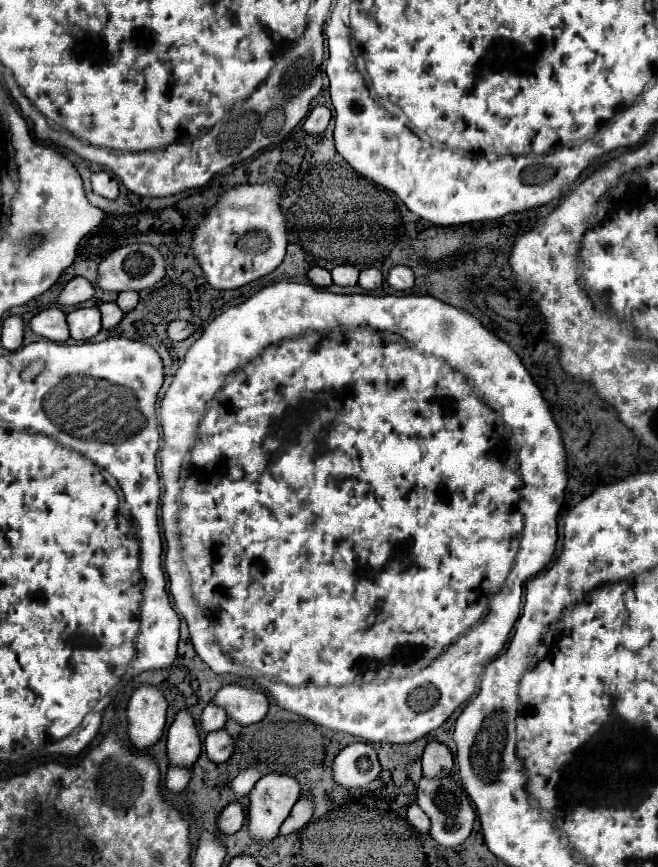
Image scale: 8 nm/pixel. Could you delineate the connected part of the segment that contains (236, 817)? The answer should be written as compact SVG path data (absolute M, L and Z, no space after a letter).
M230 802L218 816L218 828L224 832L224 834L236 834L242 824L246 822L246 810L240 802Z

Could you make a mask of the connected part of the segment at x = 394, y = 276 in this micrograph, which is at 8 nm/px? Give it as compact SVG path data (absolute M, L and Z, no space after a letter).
M394 266L388 276L386 282L394 288L394 290L410 290L414 286L414 272L408 266Z

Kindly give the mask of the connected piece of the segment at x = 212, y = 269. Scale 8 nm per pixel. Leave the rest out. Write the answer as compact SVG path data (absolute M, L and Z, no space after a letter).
M276 184L234 186L222 194L216 206L196 226L192 250L210 286L220 290L240 288L274 272L286 254L286 226L280 212L280 188Z

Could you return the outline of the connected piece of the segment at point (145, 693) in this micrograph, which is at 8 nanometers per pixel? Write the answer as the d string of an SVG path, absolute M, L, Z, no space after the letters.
M142 684L134 690L126 708L126 716L128 738L136 748L146 750L160 740L166 724L166 708L166 698L156 686Z

